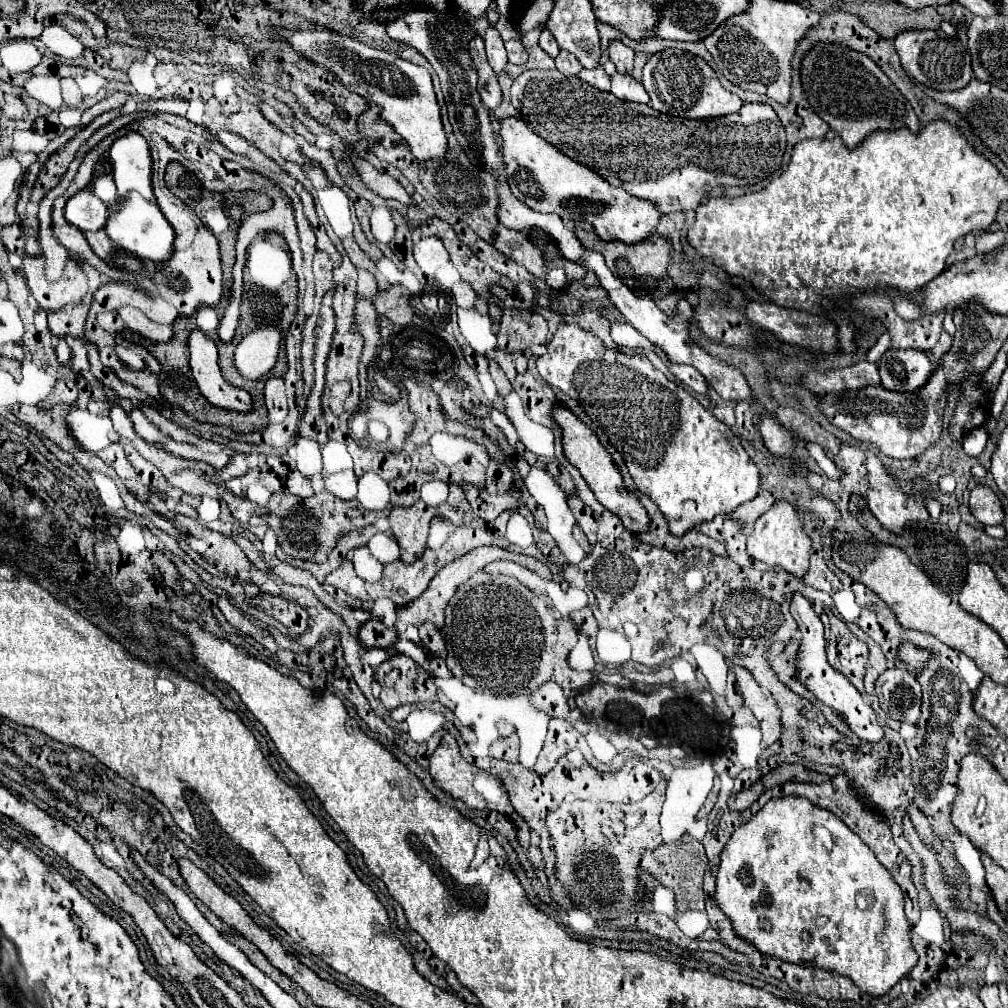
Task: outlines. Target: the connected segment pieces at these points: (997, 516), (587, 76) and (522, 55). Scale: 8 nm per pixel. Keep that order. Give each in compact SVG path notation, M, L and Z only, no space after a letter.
M976 485L970 491L970 501L968 501L970 513L984 525L1000 525L1004 519L1002 503L996 497L996 493L984 485Z
M598 67L598 69L582 69L580 77L582 77L582 81L590 83L592 87L596 87L600 91L610 91L610 77L604 73L602 67Z
M508 41L508 61L514 65L524 65L528 61L528 53L522 41Z

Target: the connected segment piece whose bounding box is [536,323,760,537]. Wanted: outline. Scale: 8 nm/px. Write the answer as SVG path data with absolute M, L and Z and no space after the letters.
M560 323L550 343L546 343L546 353L536 359L536 369L548 385L578 401L592 423L606 431L610 443L622 453L636 487L658 505L672 535L682 537L694 525L712 521L720 513L730 513L758 495L758 469L740 445L736 433L710 415L686 389L654 369L644 355L626 355L620 349L608 349L590 331L574 323Z

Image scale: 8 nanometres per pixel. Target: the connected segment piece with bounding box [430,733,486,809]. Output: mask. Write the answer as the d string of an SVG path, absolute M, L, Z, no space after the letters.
M446 733L430 757L430 775L434 785L454 799L462 799L468 809L486 809L486 801L474 789L476 773L478 769L460 755L456 739Z

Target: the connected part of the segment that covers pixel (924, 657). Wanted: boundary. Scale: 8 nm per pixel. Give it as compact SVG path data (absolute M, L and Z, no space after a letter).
M902 643L900 647L900 657L902 661L906 663L908 671L910 673L916 673L916 671L922 671L924 669L924 663L932 657L928 651L922 651L918 647L914 647L912 643Z

